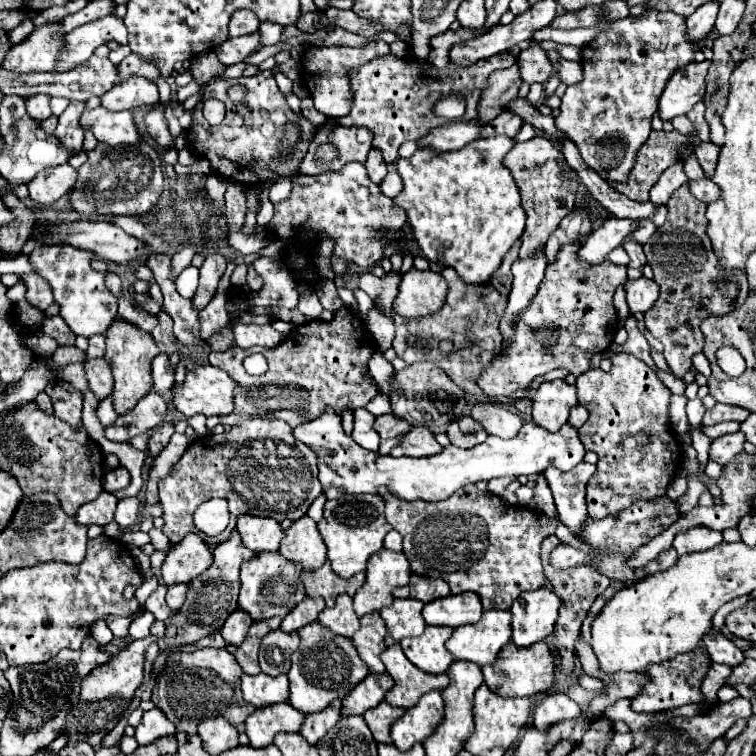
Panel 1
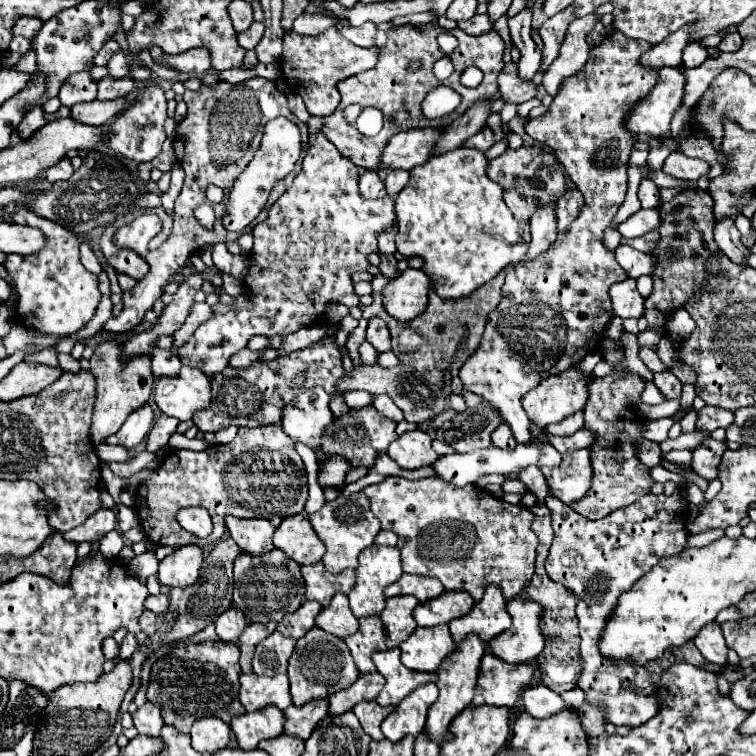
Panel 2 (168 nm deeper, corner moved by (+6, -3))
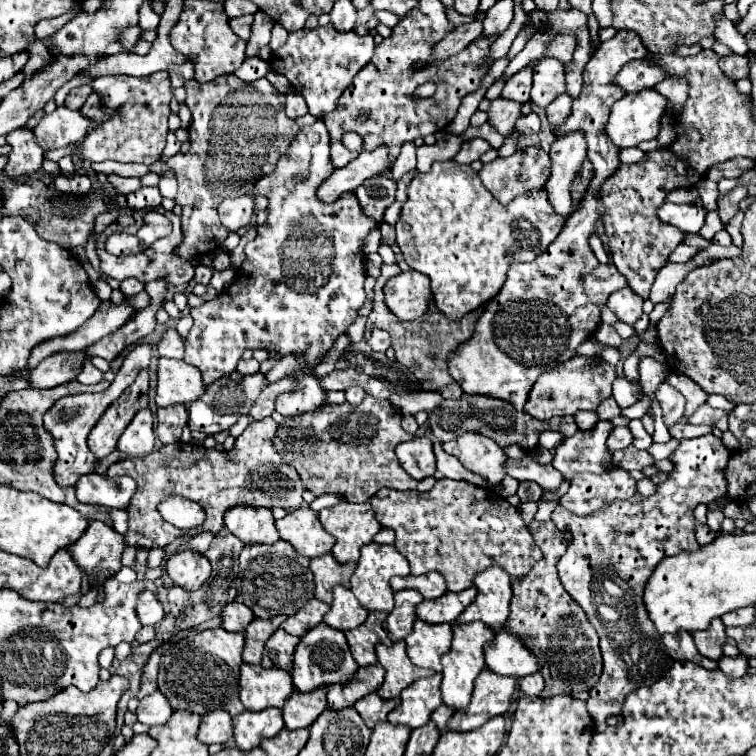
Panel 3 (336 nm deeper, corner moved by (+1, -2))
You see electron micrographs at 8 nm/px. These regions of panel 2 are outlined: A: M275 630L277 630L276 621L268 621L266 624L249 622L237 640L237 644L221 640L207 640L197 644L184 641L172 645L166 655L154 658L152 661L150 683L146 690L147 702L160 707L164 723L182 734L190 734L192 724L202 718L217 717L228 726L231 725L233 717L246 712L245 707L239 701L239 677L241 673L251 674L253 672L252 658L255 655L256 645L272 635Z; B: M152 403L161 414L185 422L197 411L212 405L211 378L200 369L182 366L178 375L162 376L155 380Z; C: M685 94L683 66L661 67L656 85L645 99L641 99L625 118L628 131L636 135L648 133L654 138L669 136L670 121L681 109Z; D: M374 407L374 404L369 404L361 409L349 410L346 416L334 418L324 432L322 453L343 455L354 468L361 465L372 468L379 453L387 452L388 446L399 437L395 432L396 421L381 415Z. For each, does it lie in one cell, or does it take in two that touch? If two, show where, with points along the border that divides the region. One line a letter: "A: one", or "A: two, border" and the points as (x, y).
A: two, border (237, 644), (239, 650), (238, 664), (241, 672)
B: one
C: one
D: one

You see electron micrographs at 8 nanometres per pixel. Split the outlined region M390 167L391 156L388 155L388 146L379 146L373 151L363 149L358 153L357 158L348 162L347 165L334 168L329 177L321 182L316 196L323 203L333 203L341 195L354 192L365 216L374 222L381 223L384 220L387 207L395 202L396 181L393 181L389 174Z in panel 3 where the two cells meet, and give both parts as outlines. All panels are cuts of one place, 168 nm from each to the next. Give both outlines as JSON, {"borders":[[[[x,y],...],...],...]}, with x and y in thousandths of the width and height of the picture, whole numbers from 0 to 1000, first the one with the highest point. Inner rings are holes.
{"borders":[[[[501,193],[493,200],[480,197],[472,209],[459,218],[442,222],[435,234],[425,241],[418,259],[427,269],[440,269],[451,258],[468,254],[488,235],[515,229],[516,221],[517,206],[513,205],[513,193]]],[[[515,229],[500,230],[476,243],[468,255],[483,286],[504,295],[512,274],[522,267],[524,239]]]]}

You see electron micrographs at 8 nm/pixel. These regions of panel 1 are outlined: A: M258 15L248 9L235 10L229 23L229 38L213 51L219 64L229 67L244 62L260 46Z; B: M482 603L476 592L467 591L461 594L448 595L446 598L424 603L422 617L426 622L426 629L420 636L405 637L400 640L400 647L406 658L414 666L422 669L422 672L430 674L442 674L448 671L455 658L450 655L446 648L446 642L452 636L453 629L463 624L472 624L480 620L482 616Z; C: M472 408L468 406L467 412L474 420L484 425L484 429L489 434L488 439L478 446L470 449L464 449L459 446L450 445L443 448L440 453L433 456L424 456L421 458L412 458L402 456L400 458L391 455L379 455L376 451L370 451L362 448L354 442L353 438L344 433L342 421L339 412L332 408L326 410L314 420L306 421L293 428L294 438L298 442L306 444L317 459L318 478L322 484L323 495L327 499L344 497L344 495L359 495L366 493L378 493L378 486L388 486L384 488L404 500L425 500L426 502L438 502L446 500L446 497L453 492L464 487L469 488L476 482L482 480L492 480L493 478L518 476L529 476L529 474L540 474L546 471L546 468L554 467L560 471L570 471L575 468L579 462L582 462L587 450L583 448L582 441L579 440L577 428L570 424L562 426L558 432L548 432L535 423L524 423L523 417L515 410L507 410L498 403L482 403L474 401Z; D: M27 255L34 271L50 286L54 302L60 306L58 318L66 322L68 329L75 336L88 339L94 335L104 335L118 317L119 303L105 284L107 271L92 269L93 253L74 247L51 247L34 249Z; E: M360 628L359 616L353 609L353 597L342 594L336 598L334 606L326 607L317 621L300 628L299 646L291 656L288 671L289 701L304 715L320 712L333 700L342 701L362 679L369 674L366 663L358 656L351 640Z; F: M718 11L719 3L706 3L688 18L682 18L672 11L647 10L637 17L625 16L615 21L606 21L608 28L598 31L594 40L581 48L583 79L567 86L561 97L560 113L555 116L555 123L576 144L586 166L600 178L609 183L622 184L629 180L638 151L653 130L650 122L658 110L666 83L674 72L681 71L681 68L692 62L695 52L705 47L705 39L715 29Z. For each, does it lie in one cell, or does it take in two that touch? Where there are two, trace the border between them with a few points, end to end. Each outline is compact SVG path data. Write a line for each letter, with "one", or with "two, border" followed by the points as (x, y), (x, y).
A: two, border (256, 32), (242, 34), (229, 37)
B: two, border (427, 625), (448, 625), (452, 629)
C: two, border (523, 422), (518, 433), (513, 438), (489, 435)
D: one
E: two, border (317, 621), (342, 636), (350, 638)
F: two, border (685, 18), (686, 40), (688, 42), (704, 41)

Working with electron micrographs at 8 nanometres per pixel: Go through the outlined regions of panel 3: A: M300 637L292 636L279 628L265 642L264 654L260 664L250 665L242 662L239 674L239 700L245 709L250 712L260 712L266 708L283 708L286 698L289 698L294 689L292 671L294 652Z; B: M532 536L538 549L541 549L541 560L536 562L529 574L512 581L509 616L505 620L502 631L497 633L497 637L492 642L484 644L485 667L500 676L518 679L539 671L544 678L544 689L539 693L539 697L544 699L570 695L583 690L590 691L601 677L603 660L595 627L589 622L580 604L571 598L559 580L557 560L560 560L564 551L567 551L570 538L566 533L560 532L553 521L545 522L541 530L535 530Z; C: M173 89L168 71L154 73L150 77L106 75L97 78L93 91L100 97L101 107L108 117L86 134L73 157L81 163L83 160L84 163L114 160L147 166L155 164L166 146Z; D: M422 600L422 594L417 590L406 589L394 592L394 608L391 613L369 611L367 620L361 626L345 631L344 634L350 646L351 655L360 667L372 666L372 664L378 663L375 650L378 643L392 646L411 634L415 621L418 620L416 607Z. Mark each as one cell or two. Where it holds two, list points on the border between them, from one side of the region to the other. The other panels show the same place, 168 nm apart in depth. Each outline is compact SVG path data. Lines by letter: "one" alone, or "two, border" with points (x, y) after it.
A: two, border (259, 664), (267, 667), (282, 668), (291, 673)
B: two, border (502, 631), (512, 633), (520, 639), (536, 658), (538, 670)
C: one
D: two, border (388, 613), (384, 626), (388, 638), (393, 643)

